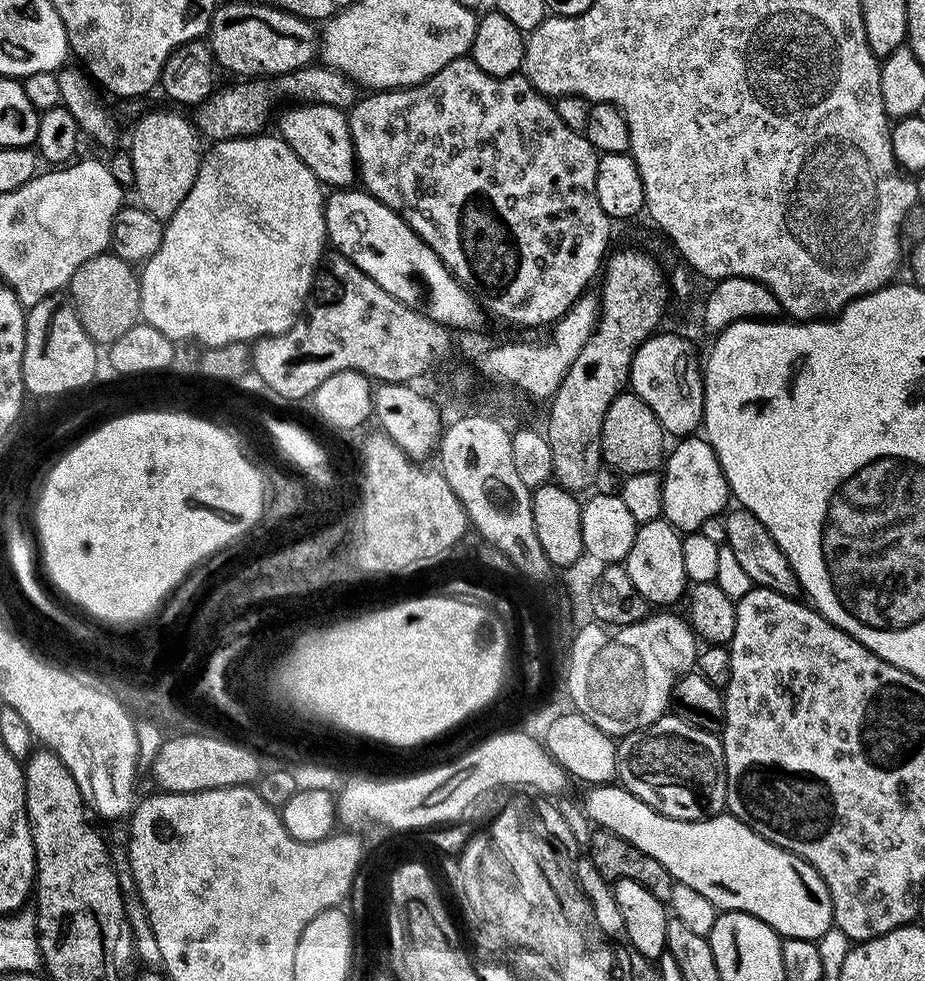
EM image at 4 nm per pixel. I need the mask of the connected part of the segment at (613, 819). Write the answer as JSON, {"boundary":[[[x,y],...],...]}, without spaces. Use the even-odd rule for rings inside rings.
{"boundary":[[[619,783],[598,784],[587,789],[582,799],[582,811],[597,829],[626,838],[630,846],[638,846],[642,854],[650,854],[671,874],[677,884],[685,884],[708,898],[717,910],[745,912],[770,926],[784,940],[806,938],[820,941],[832,929],[832,899],[826,882],[814,870],[814,866],[797,859],[785,848],[762,839],[750,826],[731,814],[712,816],[708,820],[675,820],[654,810]]]}

